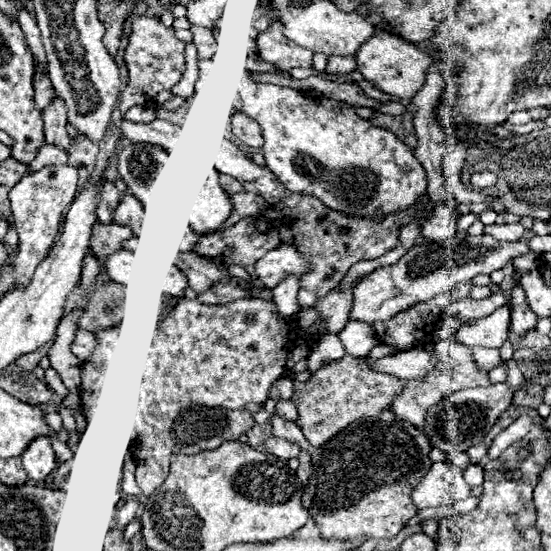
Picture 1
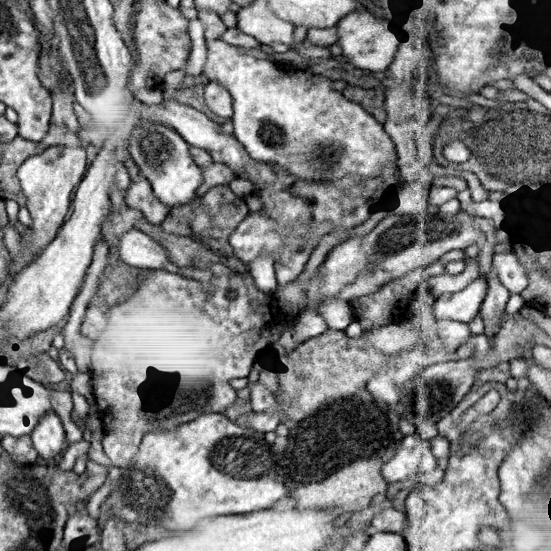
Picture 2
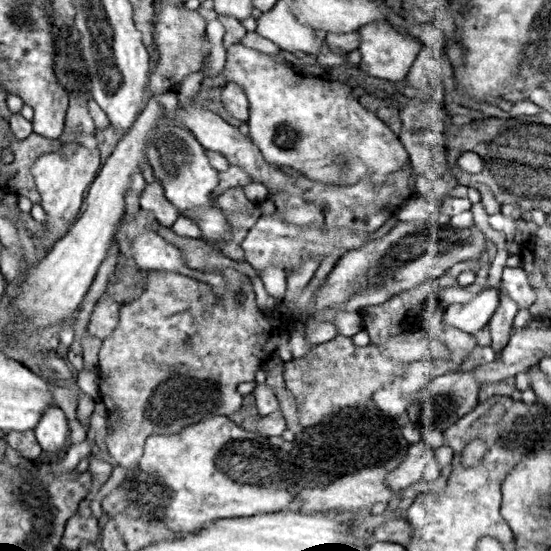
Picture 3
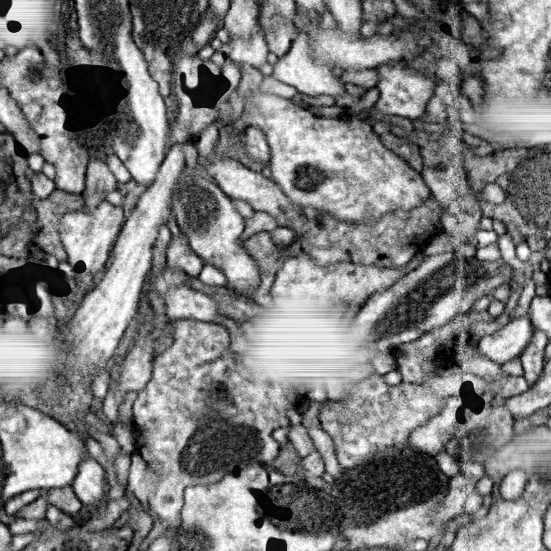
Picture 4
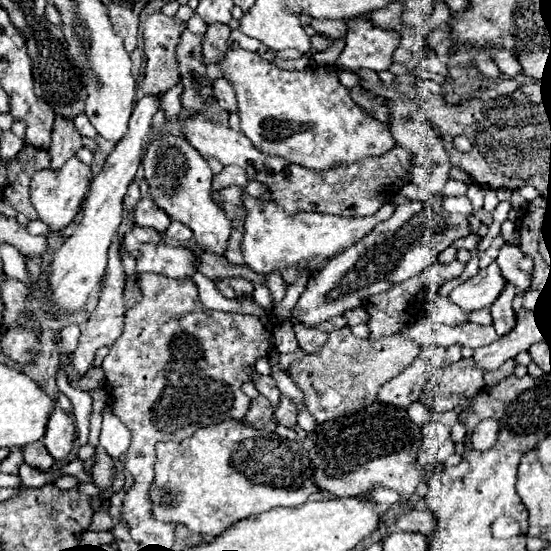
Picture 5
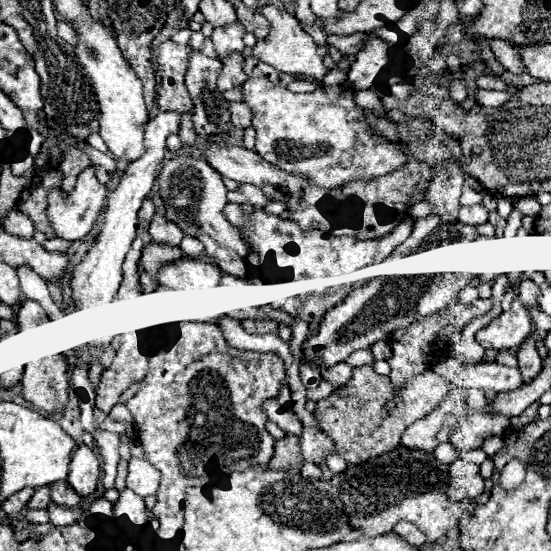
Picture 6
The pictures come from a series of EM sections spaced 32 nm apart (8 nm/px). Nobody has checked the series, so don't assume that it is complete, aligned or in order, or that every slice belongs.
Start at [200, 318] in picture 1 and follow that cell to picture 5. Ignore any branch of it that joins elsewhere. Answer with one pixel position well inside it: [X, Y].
[178, 367]

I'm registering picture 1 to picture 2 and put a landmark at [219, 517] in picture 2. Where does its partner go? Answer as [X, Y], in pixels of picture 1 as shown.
[246, 544]

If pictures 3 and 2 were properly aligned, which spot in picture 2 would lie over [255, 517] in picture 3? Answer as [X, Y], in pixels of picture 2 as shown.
[253, 513]

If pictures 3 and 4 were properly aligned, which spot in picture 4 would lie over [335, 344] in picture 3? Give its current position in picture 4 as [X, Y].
[369, 384]

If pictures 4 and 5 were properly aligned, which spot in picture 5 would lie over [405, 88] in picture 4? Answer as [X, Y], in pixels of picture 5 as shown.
[370, 39]

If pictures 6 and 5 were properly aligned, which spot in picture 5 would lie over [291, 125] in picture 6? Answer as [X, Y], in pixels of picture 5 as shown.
[277, 102]

